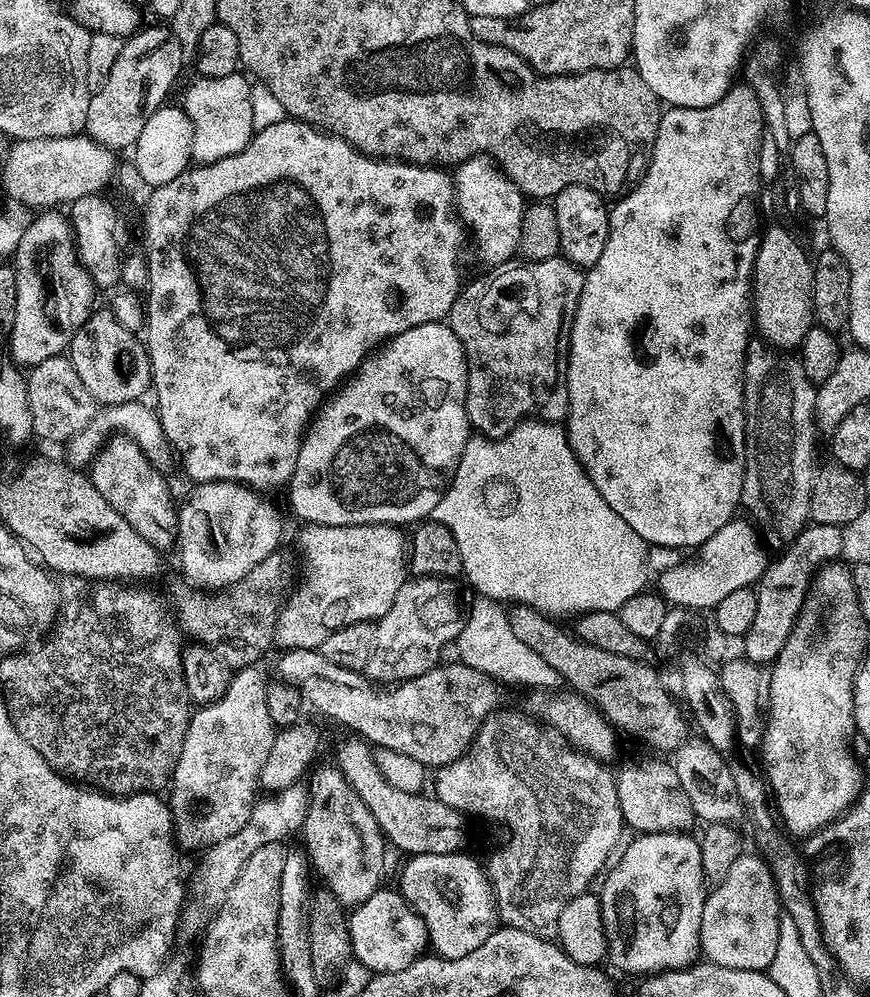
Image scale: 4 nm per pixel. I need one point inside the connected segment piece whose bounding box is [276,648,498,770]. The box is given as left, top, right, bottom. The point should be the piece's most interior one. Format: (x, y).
(433, 718)

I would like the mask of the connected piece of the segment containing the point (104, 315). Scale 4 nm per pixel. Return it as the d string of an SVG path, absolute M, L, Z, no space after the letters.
M109 310L93 311L92 315L88 317L88 321L73 334L72 341L66 349L66 355L72 361L74 370L78 370L78 378L82 378L82 386L86 386L86 390L90 390L92 399L96 401L97 405L107 406L134 402L143 397L144 391L146 393L149 391L152 383L152 361L148 358L145 345L139 339L136 341L136 337L138 337L137 333L122 326Z

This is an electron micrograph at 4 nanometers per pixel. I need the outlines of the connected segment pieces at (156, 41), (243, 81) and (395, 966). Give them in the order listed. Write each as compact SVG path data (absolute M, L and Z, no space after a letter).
M141 27L124 40L122 54L110 70L110 78L97 92L91 93L86 110L84 132L99 144L113 150L131 149L136 143L146 118L158 109L165 107L168 95L184 68L186 49L178 42L171 27Z
M239 71L226 78L200 76L184 92L182 107L194 126L192 158L197 165L213 164L222 158L238 154L252 141L254 135L253 85Z
M382 886L366 902L355 905L348 916L348 945L352 948L355 963L369 968L369 973L397 972L406 970L413 962L425 955L428 943L428 927L412 909L412 905L399 891Z

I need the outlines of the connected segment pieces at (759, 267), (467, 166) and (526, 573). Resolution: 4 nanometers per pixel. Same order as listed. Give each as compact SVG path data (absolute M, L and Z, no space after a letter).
M772 224L767 229L766 227L760 233L760 245L756 251L756 266L752 269L752 287L750 289L751 295L754 297L754 324L760 327L759 335L767 340L774 348L781 350L796 350L799 349L802 338L806 338L806 334L814 326L814 317L812 314L812 266L813 261L810 256L804 253L804 248L783 228L780 224Z
M481 154L464 160L455 169L456 208L463 223L476 234L484 256L496 264L507 264L520 252L526 197L519 186L491 156Z
M527 420L501 440L470 438L462 450L462 458L458 462L447 490L442 494L438 506L434 506L431 519L437 524L446 526L446 530L450 530L450 534L454 536L454 542L458 544L463 575L465 577L468 575L469 582L476 587L475 591L479 595L488 596L491 600L511 602L513 605L528 605L541 613L579 614L594 610L619 613L623 604L630 602L630 598L634 598L649 587L648 552L650 552L650 545L621 516L614 514L614 510L610 510L606 498L598 494L594 482L588 477L579 458L574 454L567 431L556 422Z

